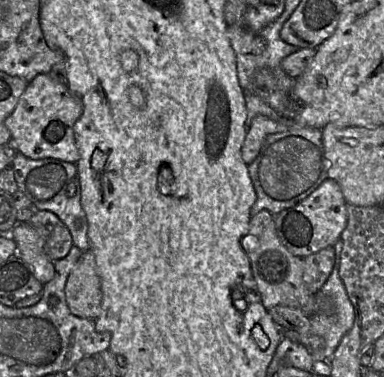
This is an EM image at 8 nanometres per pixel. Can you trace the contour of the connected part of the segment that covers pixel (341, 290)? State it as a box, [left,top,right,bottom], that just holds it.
[310,241,354,361]

